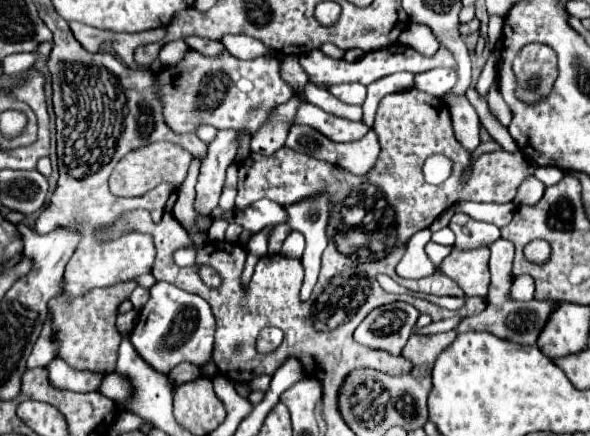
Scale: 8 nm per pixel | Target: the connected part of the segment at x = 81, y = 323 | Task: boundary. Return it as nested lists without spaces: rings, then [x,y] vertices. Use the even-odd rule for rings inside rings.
[[[135,281],[125,285],[115,285],[113,289],[93,289],[89,297],[63,297],[59,293],[53,301],[49,301],[49,309],[53,311],[53,337],[61,343],[59,357],[69,365],[85,371],[105,371],[111,373],[117,363],[117,349],[121,343],[121,335],[115,327],[115,317],[119,305],[129,297],[129,293],[137,287]]]

